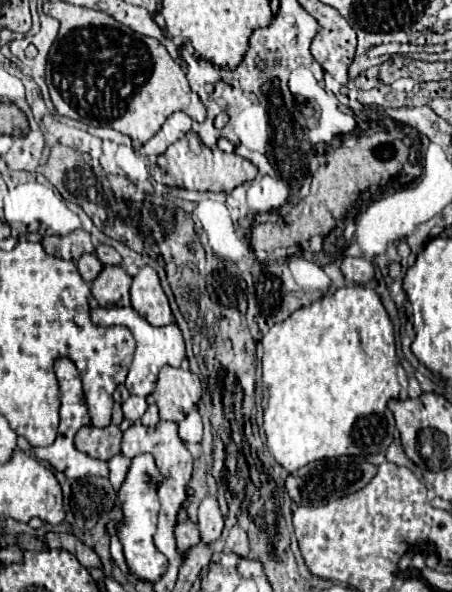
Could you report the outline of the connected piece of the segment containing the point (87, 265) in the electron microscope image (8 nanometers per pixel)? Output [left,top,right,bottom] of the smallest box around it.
[76,255,102,281]

